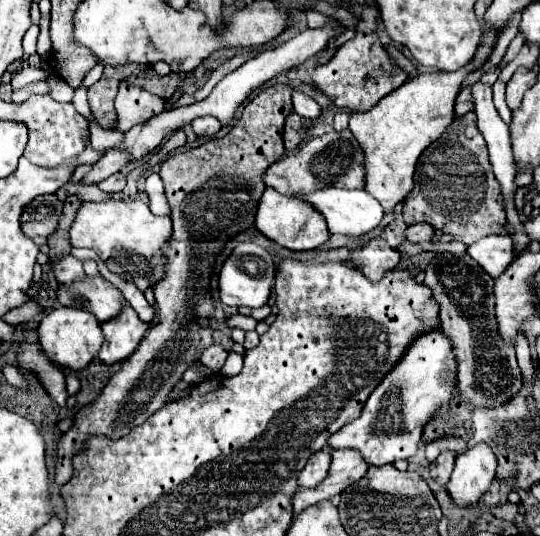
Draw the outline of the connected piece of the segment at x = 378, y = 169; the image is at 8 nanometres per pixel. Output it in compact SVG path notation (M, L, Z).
M485 32L483 44L471 64L463 66L457 72L419 74L417 78L407 80L403 86L393 90L393 94L387 94L373 110L351 114L349 130L353 132L357 142L361 142L361 150L365 150L365 190L381 202L385 214L393 212L393 208L403 202L413 190L417 158L453 122L453 104L463 78L487 60L493 46L493 34Z

